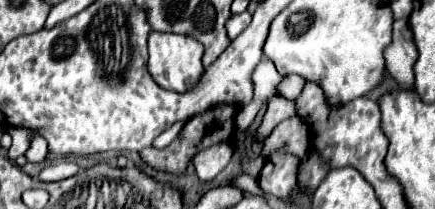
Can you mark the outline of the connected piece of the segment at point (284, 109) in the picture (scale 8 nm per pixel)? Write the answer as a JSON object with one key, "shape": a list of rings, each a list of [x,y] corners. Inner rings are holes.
{"shape":[[[273,95],[269,101],[267,101],[267,109],[265,109],[265,115],[263,115],[263,121],[261,125],[255,129],[253,133],[253,139],[255,143],[263,141],[265,137],[269,137],[269,133],[273,131],[275,125],[279,125],[283,119],[295,115],[295,105],[293,101],[289,99],[283,99],[279,95]]]}

